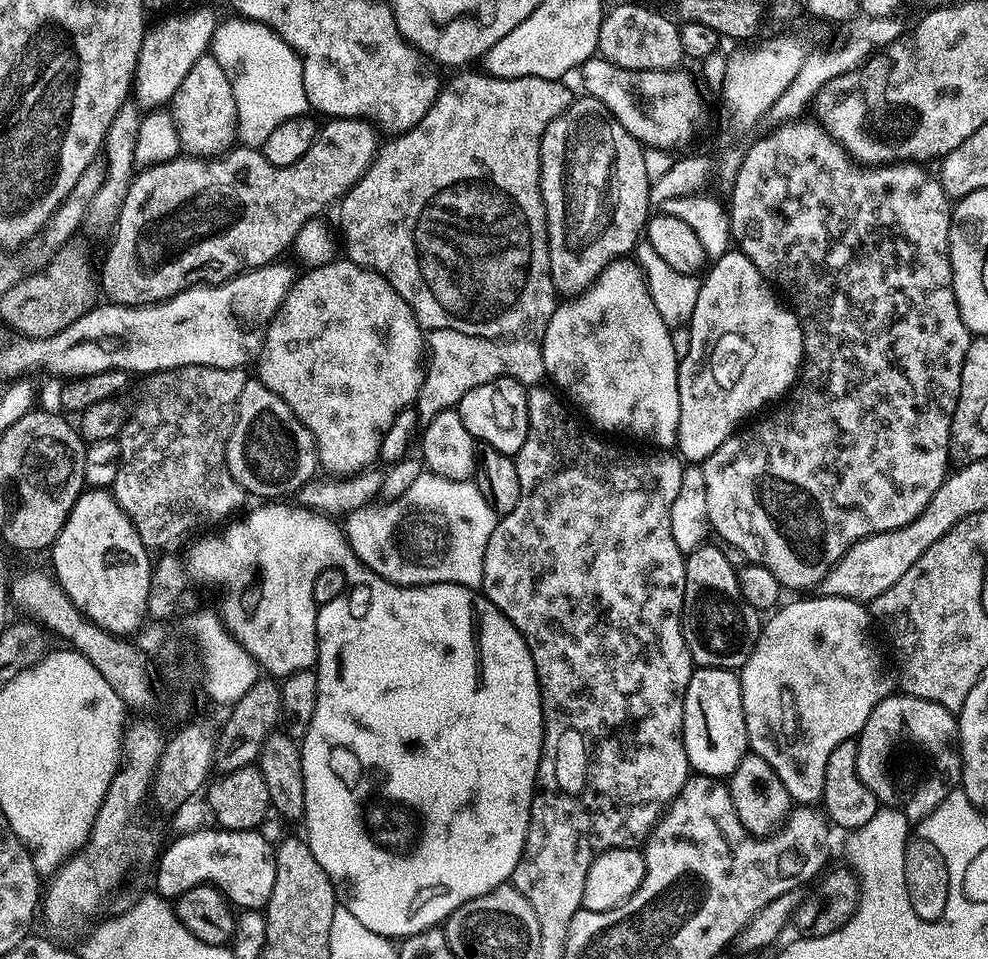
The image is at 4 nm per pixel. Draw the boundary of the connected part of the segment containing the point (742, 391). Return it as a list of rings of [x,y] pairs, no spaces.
[[[738,250],[731,251],[718,257],[716,265],[707,269],[708,277],[700,280],[698,302],[687,329],[688,353],[685,356],[683,353],[678,360],[680,413],[676,448],[681,452],[679,455],[688,462],[707,460],[745,421],[779,401],[796,383],[804,362],[804,335],[798,318],[781,303],[769,281],[756,269],[754,262],[746,258],[746,254]]]

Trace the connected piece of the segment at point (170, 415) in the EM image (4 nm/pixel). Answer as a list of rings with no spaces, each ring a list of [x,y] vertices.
[[[195,364],[190,366],[190,369],[192,369],[192,372],[188,372],[188,380],[184,380],[184,388],[180,388],[180,396],[172,396],[172,404],[168,404],[168,400],[164,400],[164,404],[160,404],[160,408],[156,408],[156,412],[152,412],[152,424],[148,424],[148,428],[144,428],[144,432],[148,432],[147,438],[144,436],[137,437],[136,432],[132,432],[132,436],[125,432],[123,433],[122,461],[117,470],[117,478],[110,487],[112,495],[120,503],[120,508],[132,519],[138,538],[142,538],[145,548],[149,550],[164,548],[167,544],[172,544],[175,540],[180,540],[183,536],[188,536],[191,532],[198,531],[199,528],[212,530],[217,526],[223,525],[225,521],[235,517],[241,511],[239,508],[243,506],[244,499],[246,499],[243,486],[232,477],[232,471],[228,468],[228,439],[234,430],[238,398],[242,394],[242,386],[246,386],[246,382],[250,379],[249,373],[244,368],[219,368],[216,372],[208,372],[210,366],[205,364]]]

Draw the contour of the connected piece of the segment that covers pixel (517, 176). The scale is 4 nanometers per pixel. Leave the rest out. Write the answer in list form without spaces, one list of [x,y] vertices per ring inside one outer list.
[[[464,70],[461,76],[441,87],[436,101],[426,110],[422,122],[413,128],[401,131],[397,140],[383,145],[367,174],[362,177],[338,202],[340,208],[340,228],[344,231],[342,244],[348,247],[347,259],[364,268],[370,268],[394,286],[394,290],[405,302],[412,306],[421,332],[426,334],[426,371],[420,381],[420,392],[416,395],[414,407],[416,419],[421,425],[430,421],[442,410],[456,408],[460,400],[474,386],[482,386],[503,376],[514,378],[525,386],[536,386],[545,379],[544,335],[550,318],[556,313],[558,297],[550,274],[550,250],[548,249],[548,219],[540,193],[540,143],[542,134],[554,118],[558,118],[572,105],[574,93],[560,80],[547,80],[533,76],[493,76]]]

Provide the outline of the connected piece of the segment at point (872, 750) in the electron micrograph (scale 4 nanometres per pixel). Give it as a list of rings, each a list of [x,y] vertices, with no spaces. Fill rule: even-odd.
[[[907,694],[887,696],[882,702],[878,702],[878,706],[874,706],[870,718],[866,718],[866,726],[856,740],[856,769],[864,787],[877,798],[883,797],[883,792],[893,784],[896,787],[895,807],[906,814],[909,821],[919,821],[922,812],[916,809],[916,804],[922,803],[923,800],[932,800],[933,805],[938,805],[946,795],[944,783],[947,780],[952,786],[961,783],[960,725],[957,717],[950,710],[917,696]]]

